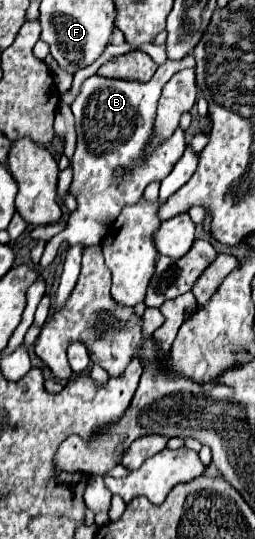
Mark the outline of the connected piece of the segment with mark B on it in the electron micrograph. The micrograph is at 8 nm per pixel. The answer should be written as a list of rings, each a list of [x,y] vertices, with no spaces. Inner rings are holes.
[[[189,54],[182,60],[167,60],[158,66],[152,80],[146,84],[142,82],[128,82],[128,80],[114,80],[102,78],[98,74],[86,78],[80,86],[80,94],[72,102],[72,114],[76,118],[76,132],[78,142],[72,156],[74,180],[70,192],[78,200],[78,210],[70,214],[68,226],[64,232],[58,234],[60,244],[86,244],[94,246],[102,242],[102,234],[106,234],[108,226],[114,218],[118,218],[120,210],[126,204],[138,202],[144,188],[154,180],[164,180],[174,164],[182,158],[186,150],[184,130],[174,130],[174,134],[162,142],[152,152],[146,150],[148,140],[154,132],[154,118],[158,98],[162,94],[162,86],[180,70],[195,66],[194,57]],[[118,168],[126,168],[124,176],[116,176]]]

